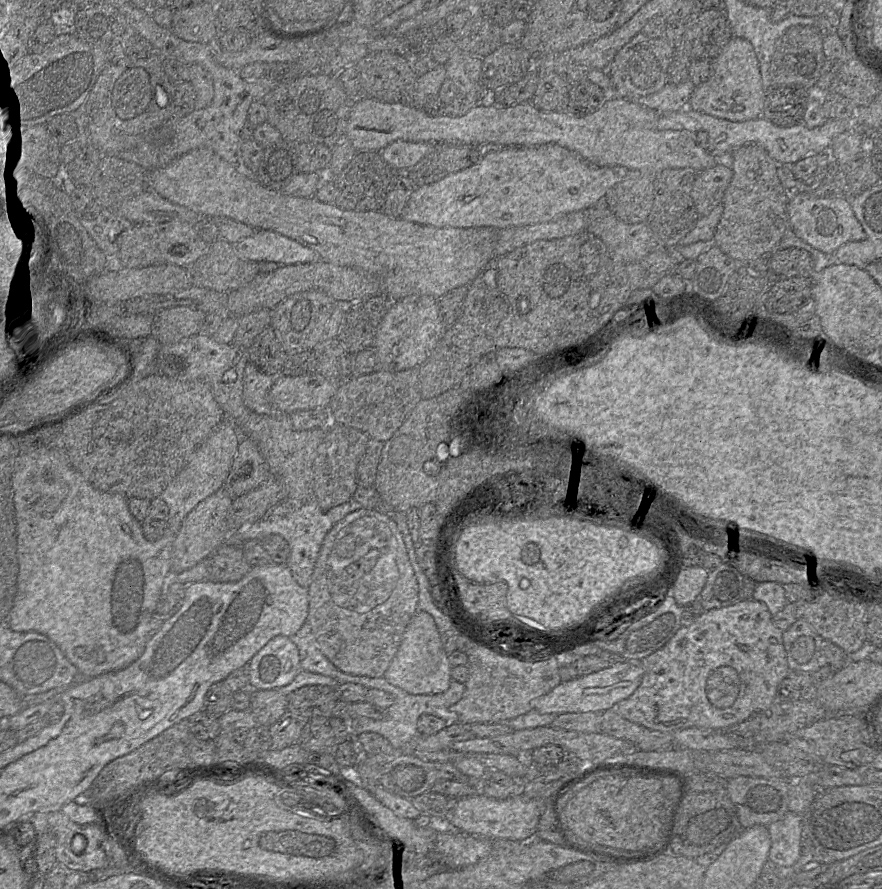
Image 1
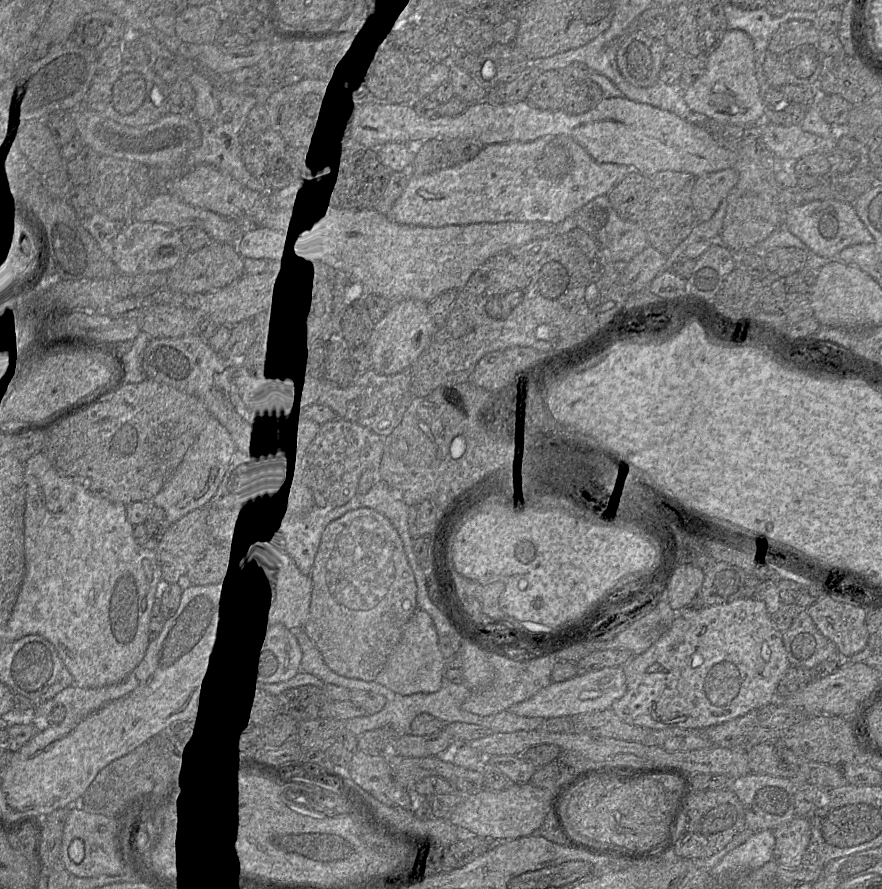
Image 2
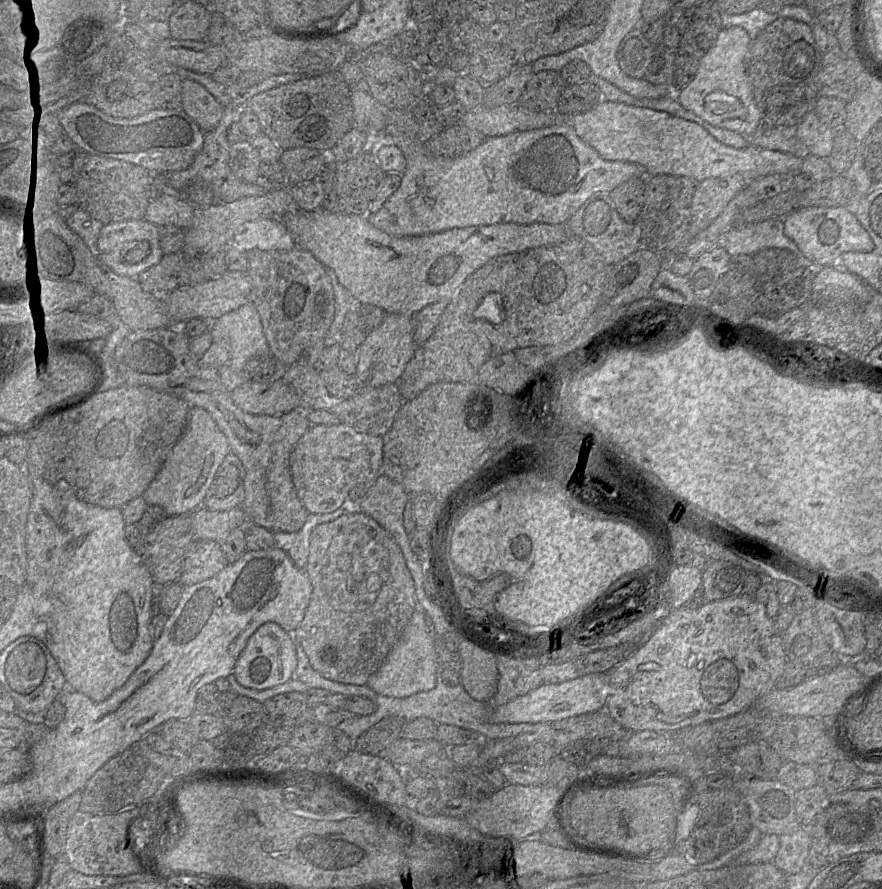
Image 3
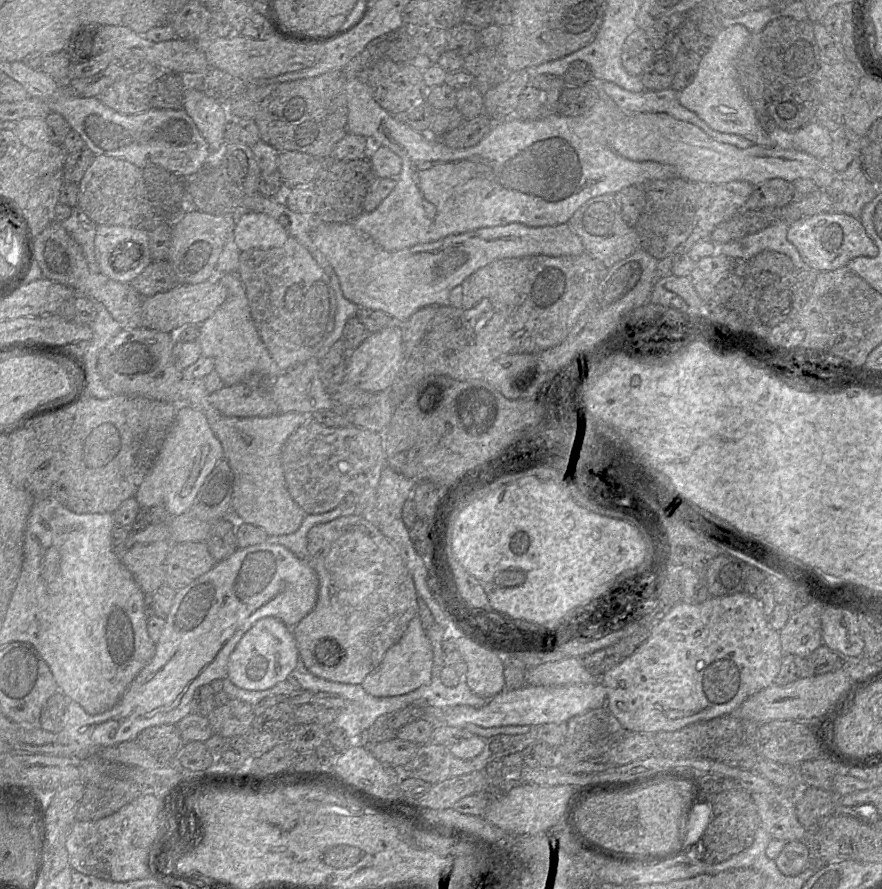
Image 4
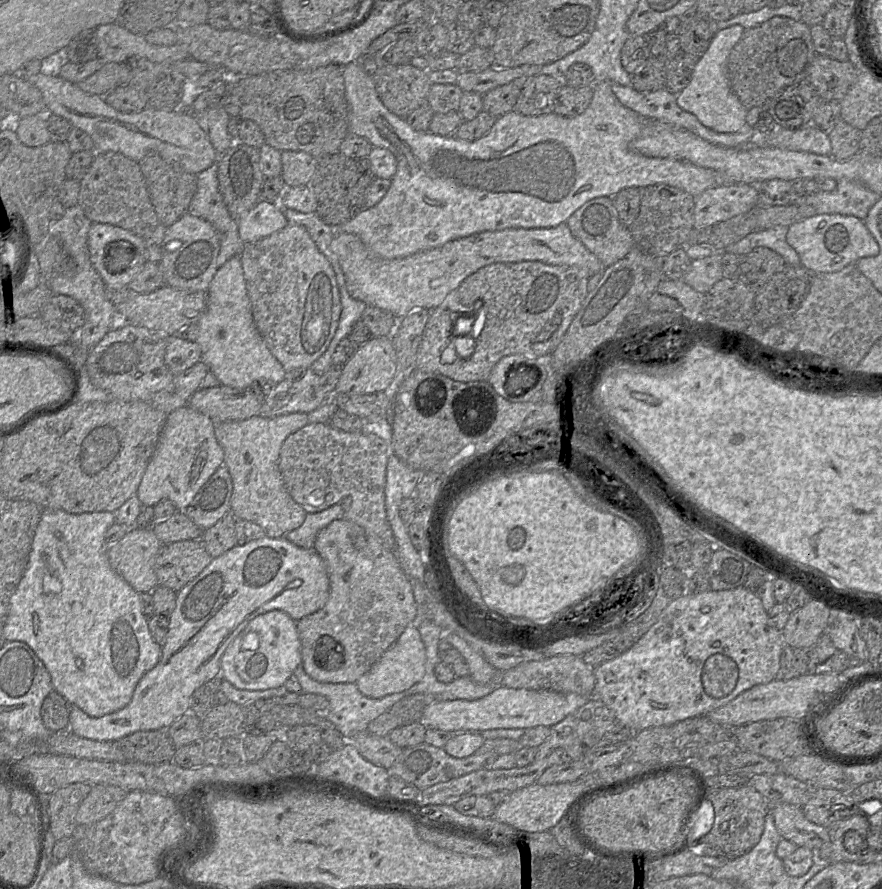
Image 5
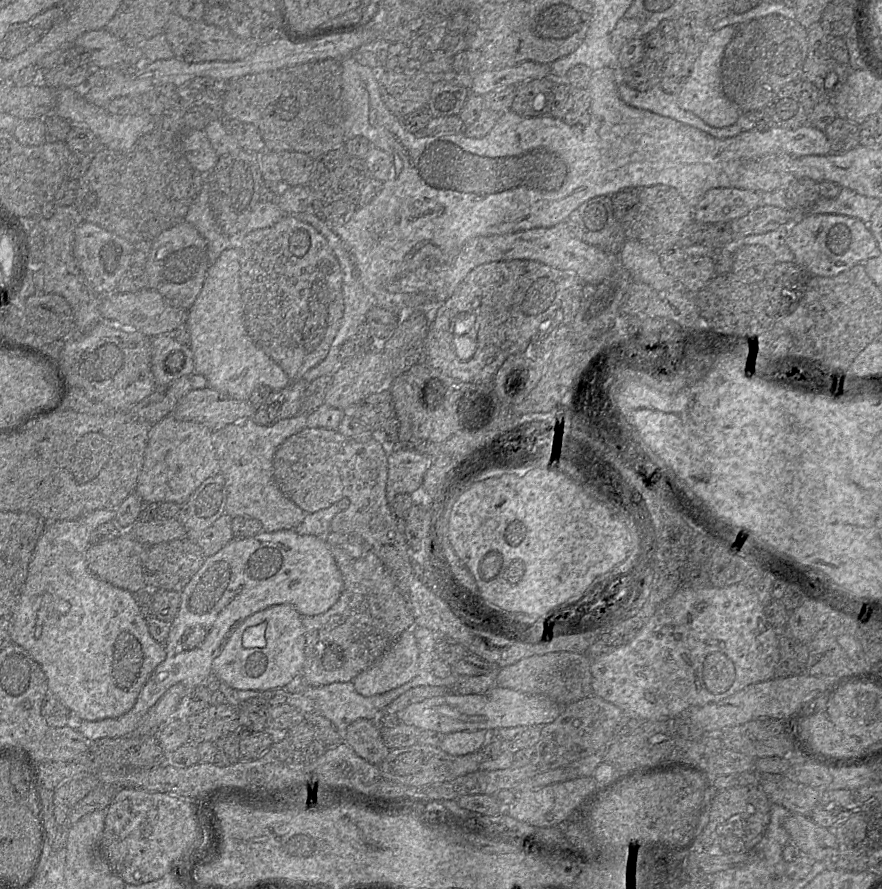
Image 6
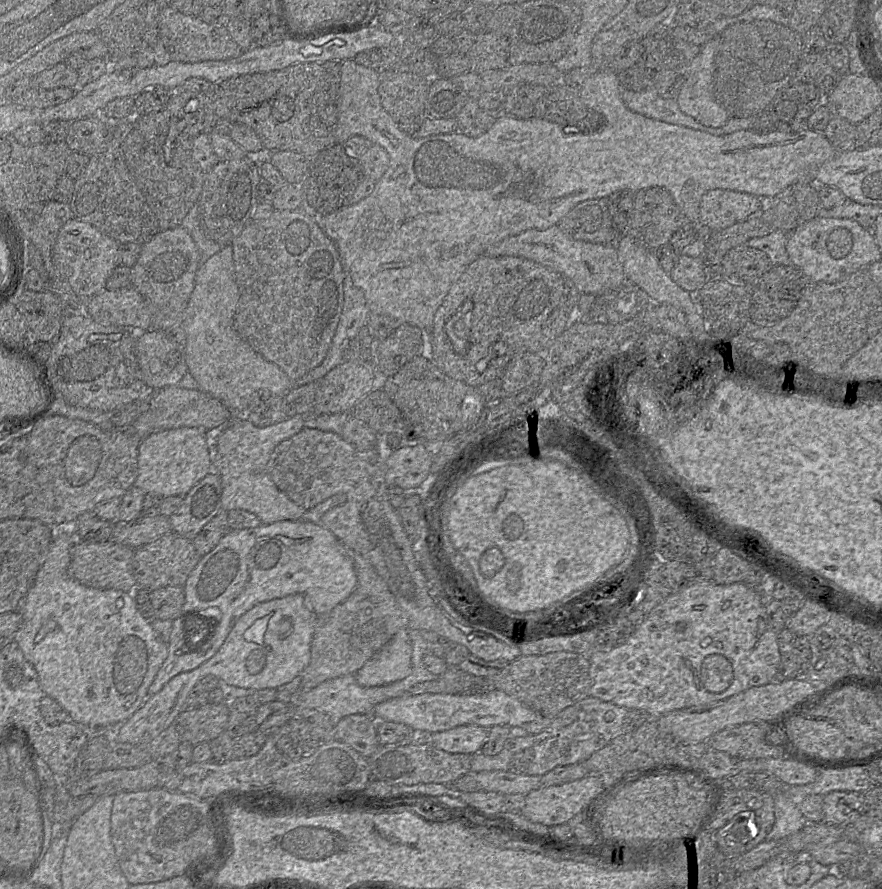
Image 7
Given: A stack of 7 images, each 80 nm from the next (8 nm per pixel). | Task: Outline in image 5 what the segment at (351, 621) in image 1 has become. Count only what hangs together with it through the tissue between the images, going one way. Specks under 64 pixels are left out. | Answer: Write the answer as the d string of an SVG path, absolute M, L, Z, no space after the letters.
M343 518L333 520L318 532L313 549L326 566L330 591L321 609L296 621L302 666L318 682L356 683L414 621L416 602L412 586L396 553L383 547L372 533L352 521Z

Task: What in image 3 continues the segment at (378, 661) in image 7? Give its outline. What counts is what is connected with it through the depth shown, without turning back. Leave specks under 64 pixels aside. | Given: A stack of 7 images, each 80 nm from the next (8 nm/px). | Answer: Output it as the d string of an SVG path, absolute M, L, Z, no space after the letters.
M417 603L417 609L413 612L412 617L404 627L398 640L391 648L380 667L369 676L366 685L378 694L396 698L404 698L417 692L433 689L436 685L437 669L438 658L435 649L434 627L433 632L429 632L429 629L426 625L425 613L418 608Z

